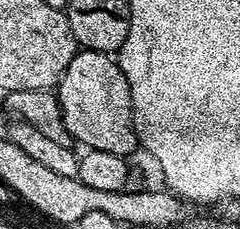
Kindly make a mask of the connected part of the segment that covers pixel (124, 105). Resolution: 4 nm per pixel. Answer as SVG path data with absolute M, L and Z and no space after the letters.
M78 49L71 64L67 64L67 72L63 72L57 83L55 93L61 105L66 133L82 142L82 147L126 156L138 149L139 135L137 125L133 123L131 88L114 55Z

